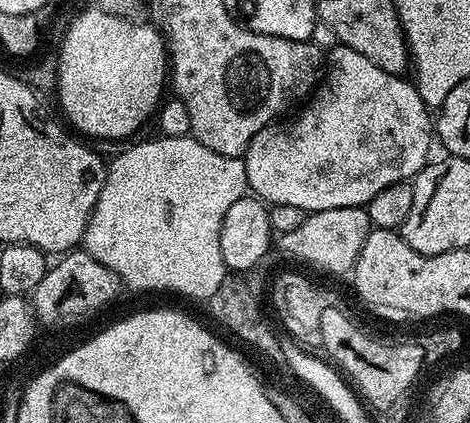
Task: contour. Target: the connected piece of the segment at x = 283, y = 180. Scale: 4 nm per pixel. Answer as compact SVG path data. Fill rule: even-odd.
M340 44L334 45L334 47L334 50L330 54L328 51L327 69L324 71L319 85L312 91L311 97L304 103L306 106L302 108L301 115L298 118L291 119L290 122L278 120L271 126L264 126L254 136L251 144L245 150L243 157L247 180L249 181L249 190L266 204L274 206L292 204L295 208L303 208L307 212L330 210L331 208L351 208L352 206L368 207L369 201L375 196L379 196L379 192L383 188L393 186L396 182L411 180L423 169L425 163L430 161L429 134L431 138L431 110L419 96L416 85L412 81L404 82L406 79L400 74L383 72L383 68L371 64L371 60L367 60L367 56L359 56L359 52L355 52L355 48L347 48Z

